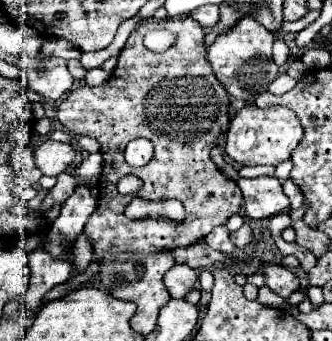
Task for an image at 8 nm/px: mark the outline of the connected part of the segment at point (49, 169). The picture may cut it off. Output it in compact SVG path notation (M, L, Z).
M51 138L43 140L35 150L33 150L33 160L35 166L45 174L45 176L59 176L65 172L75 158L75 148L71 144L55 142Z

